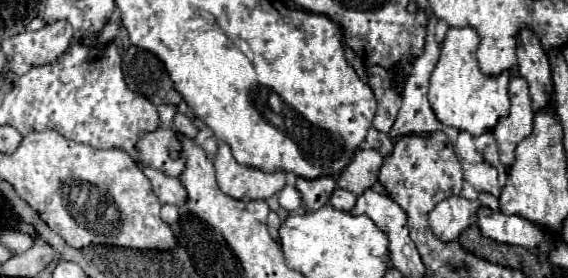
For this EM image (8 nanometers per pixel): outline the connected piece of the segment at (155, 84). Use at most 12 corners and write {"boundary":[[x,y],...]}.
{"boundary":[[132,45],[122,57],[126,85],[152,101],[178,105],[162,61]]}

